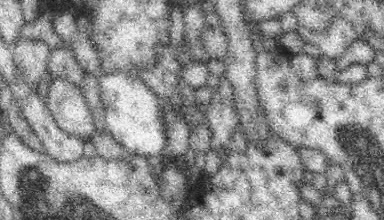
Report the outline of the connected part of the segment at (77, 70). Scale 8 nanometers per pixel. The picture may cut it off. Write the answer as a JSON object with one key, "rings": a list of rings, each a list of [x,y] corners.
{"rings":[[[62,40],[56,48],[52,47],[48,71],[53,79],[62,79],[83,92],[83,78],[86,72],[77,63],[68,42]]]}

